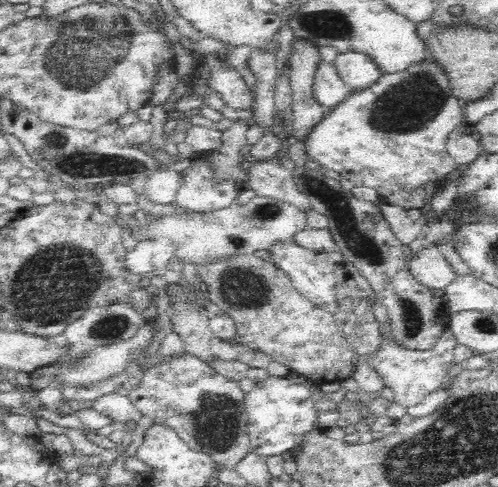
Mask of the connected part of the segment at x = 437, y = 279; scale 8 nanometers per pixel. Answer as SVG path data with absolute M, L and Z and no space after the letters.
M424 247L416 256L410 257L408 265L412 276L432 290L444 291L457 277L437 247Z

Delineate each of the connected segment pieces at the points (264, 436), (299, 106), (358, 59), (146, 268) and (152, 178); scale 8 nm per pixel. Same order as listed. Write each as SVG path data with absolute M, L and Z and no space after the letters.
M269 376L257 382L245 396L247 431L251 442L251 451L262 456L286 456L289 450L302 444L305 436L318 428L320 410L311 397L311 389L302 380L294 377L280 378Z
M306 41L294 42L292 56L288 63L291 69L292 90L292 140L306 142L316 124L328 113L328 108L313 96L315 72L321 58L318 48Z
M364 52L340 53L335 58L334 64L342 81L351 89L352 93L369 88L384 74L377 63Z
M138 241L133 251L127 253L125 259L126 273L138 276L151 276L153 273L163 273L169 258L174 257L175 248L162 241Z
M165 167L147 176L144 181L143 194L156 204L172 204L180 184L180 172Z

